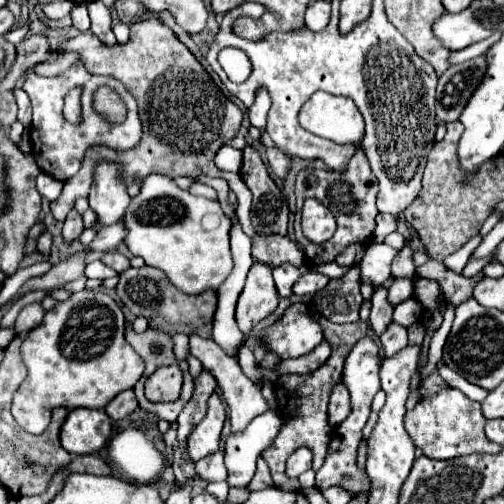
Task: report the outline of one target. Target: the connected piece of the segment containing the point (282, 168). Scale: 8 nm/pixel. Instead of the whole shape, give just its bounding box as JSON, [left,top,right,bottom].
[266,147,290,181]

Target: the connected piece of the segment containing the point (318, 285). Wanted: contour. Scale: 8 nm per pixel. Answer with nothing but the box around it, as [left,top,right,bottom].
[292,271,330,295]

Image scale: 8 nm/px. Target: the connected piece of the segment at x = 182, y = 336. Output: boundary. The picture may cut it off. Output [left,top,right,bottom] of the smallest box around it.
[174,333,188,359]

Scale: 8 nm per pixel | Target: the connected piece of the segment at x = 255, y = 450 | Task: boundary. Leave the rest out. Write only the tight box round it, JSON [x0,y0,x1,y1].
[224,413,282,487]

